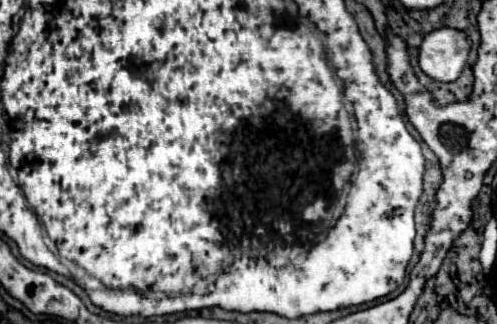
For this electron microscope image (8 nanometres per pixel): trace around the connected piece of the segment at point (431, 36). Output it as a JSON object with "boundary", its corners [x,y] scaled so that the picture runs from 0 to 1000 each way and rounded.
{"boundary":[[[879,86],[851,111],[843,136],[843,204],[879,253],[911,253],[924,241],[948,130],[936,99],[915,86]]]}

